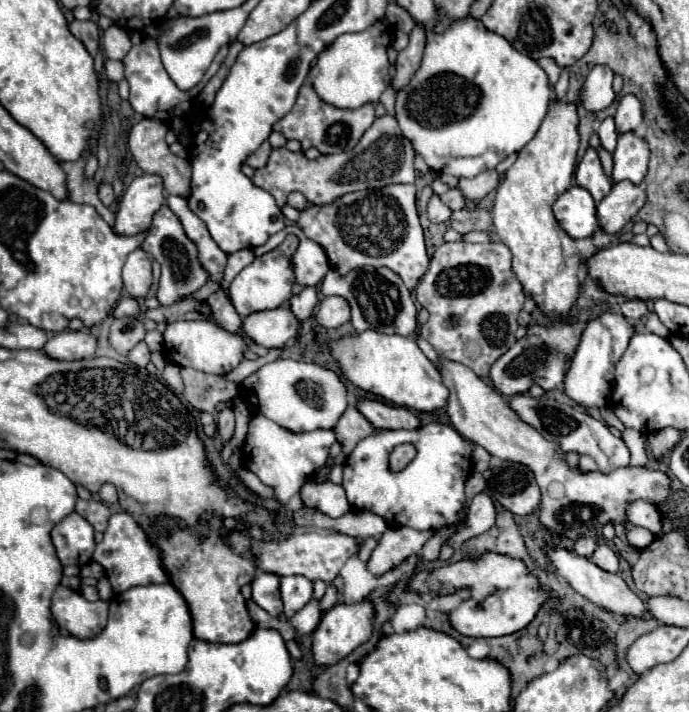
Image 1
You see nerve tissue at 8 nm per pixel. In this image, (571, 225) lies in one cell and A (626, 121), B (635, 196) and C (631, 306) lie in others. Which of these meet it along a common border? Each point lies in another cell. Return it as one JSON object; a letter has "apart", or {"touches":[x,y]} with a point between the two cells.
{"A":"apart","B":{"touches":[597,216]},"C":"apart"}

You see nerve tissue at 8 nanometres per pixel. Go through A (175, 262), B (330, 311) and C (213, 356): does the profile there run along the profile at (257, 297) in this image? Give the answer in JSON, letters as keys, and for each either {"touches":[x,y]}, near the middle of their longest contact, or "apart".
{"A":"apart","B":"apart","C":"apart"}

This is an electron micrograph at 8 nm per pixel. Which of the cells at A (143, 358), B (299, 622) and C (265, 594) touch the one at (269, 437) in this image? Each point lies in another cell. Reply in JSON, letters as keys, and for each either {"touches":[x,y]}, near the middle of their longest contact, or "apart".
{"A":"apart","B":"apart","C":"apart"}

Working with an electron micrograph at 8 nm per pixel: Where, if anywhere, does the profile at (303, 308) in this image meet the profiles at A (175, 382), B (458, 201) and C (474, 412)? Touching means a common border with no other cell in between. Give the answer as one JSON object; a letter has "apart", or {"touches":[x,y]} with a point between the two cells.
{"A":"apart","B":"apart","C":"apart"}

